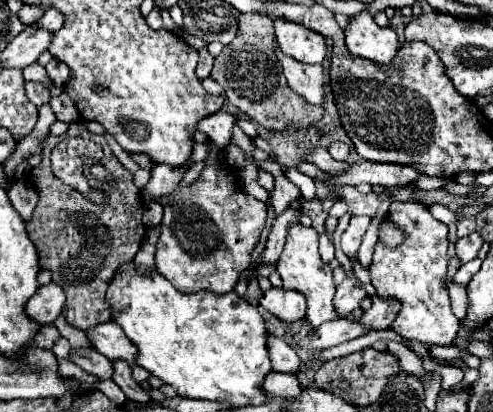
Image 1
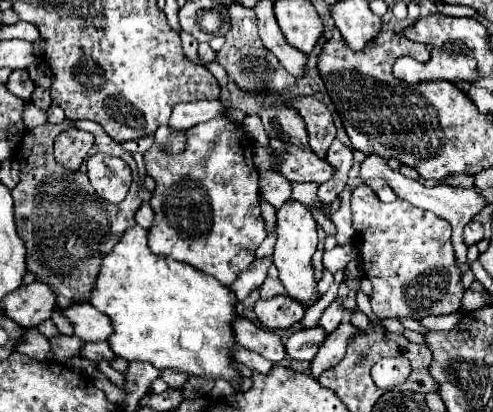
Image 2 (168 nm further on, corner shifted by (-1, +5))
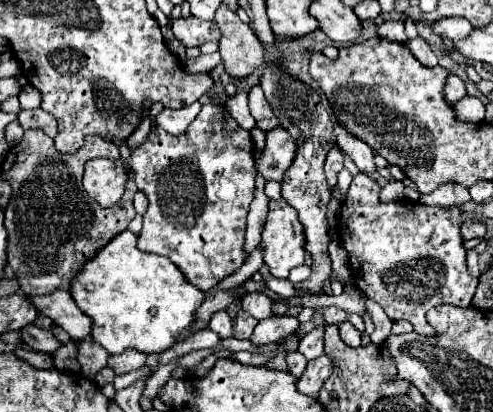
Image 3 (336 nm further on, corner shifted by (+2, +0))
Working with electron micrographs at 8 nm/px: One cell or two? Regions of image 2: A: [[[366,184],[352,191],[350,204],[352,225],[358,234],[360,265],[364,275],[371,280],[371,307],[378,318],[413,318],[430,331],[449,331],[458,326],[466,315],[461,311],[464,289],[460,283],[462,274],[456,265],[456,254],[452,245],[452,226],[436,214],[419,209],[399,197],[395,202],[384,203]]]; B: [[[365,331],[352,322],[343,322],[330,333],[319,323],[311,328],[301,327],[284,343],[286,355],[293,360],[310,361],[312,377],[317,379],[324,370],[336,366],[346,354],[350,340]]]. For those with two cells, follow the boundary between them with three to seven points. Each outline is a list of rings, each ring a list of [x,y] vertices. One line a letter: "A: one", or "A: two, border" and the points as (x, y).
A: two, border (460, 309), (450, 314), (428, 315), (419, 321)
B: two, border (328, 333), (319, 347), (311, 361)

